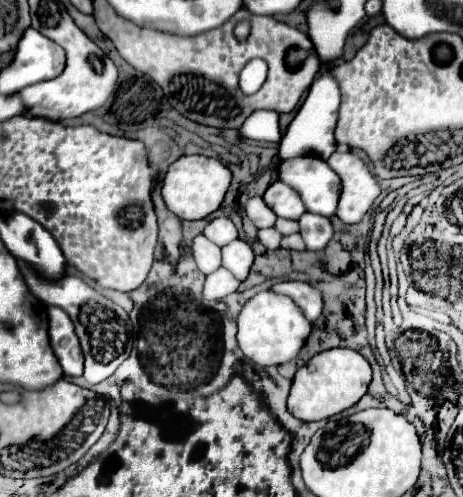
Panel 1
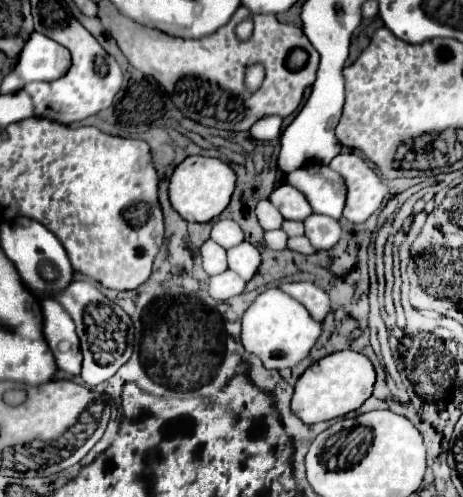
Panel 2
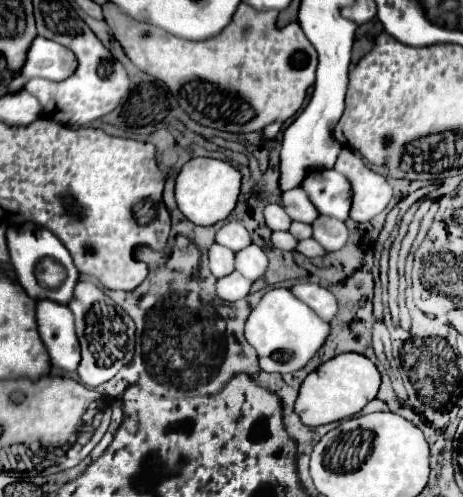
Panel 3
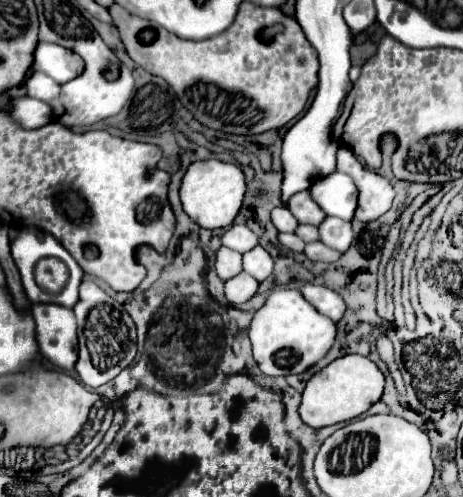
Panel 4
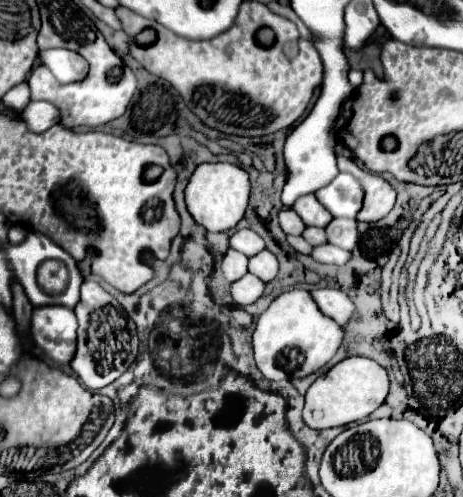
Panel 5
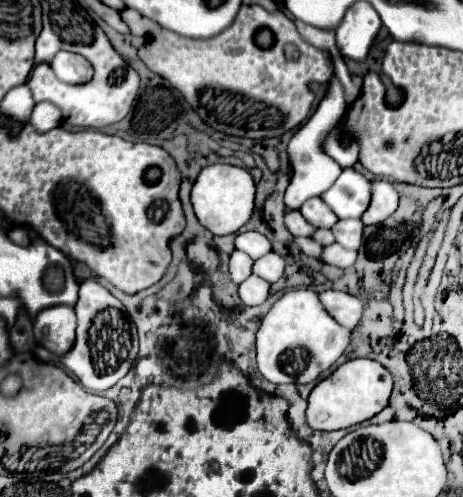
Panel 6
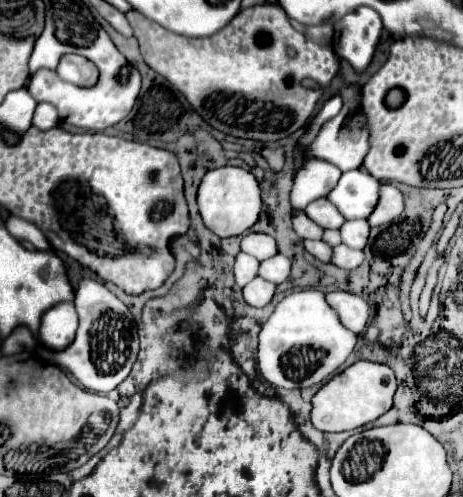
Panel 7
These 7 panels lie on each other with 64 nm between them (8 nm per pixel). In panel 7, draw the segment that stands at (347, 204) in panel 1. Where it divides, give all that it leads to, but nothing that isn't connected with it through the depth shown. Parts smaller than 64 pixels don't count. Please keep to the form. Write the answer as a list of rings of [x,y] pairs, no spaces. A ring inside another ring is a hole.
[[[382,184],[380,202],[378,202],[376,210],[370,214],[368,222],[370,222],[370,226],[382,226],[386,222],[392,222],[392,220],[400,218],[402,212],[404,212],[402,192],[398,188],[394,188],[392,184]]]

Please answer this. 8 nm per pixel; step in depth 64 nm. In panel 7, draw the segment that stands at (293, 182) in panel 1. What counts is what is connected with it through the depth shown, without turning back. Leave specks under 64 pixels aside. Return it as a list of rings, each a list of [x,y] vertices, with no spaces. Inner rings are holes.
[[[366,170],[344,172],[338,186],[328,194],[328,200],[344,214],[346,220],[368,218],[380,198],[380,180]]]

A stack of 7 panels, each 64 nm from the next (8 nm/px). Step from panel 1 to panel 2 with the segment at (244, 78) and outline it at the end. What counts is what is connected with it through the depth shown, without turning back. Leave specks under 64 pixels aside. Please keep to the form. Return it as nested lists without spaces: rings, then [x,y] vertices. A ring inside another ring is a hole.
[[[250,66],[248,68],[248,74],[246,74],[246,86],[250,90],[256,90],[260,84],[262,84],[262,78],[264,78],[264,68],[262,66]]]

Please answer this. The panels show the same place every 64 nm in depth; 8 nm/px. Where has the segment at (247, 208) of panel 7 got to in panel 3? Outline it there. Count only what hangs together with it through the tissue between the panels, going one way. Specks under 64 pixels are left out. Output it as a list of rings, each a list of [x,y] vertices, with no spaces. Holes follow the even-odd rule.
[[[192,158],[184,164],[176,178],[176,202],[180,212],[196,226],[214,226],[224,222],[236,208],[240,184],[242,174],[230,162],[214,158]]]

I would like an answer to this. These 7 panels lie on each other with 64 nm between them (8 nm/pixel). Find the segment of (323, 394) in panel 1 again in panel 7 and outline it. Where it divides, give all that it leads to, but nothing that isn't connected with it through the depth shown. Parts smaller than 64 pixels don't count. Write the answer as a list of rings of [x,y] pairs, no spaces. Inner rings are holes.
[[[360,360],[326,382],[312,398],[312,424],[322,432],[344,432],[362,428],[392,408],[392,398],[398,388],[394,370],[386,364]]]

